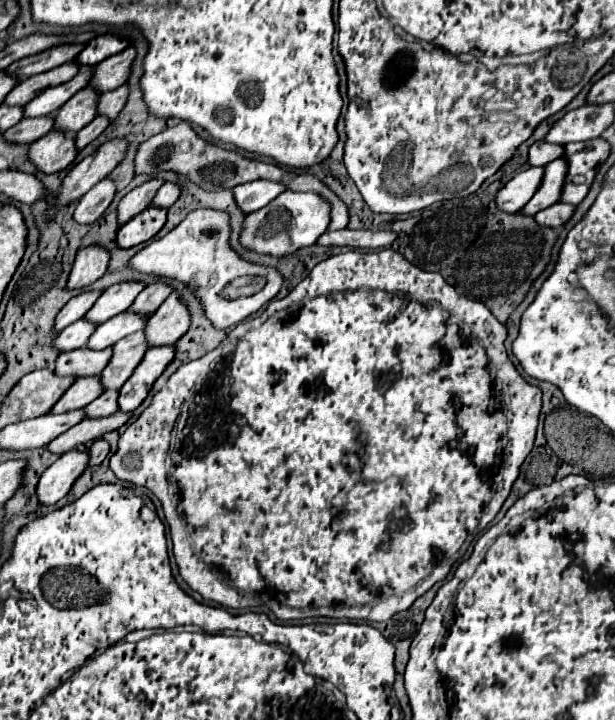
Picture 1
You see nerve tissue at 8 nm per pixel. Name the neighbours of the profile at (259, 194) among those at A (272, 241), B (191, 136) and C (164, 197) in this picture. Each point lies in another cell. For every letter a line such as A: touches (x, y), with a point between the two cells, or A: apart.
A: touches (267, 203)
B: touches (264, 179)
C: apart

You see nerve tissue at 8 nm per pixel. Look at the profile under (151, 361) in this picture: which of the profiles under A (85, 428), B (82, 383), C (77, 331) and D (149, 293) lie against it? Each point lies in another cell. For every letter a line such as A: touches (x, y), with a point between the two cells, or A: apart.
A: touches (125, 411)
B: apart
C: apart
D: apart

